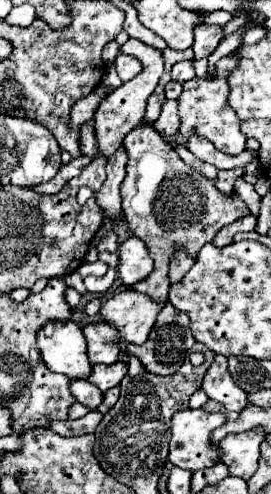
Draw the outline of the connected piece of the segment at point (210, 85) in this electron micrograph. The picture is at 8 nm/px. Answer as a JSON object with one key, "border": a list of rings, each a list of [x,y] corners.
{"border":[[[225,55],[219,63],[217,63],[217,75],[215,77],[193,77],[189,81],[183,83],[183,93],[177,99],[179,101],[179,117],[181,117],[181,137],[189,139],[193,135],[211,139],[211,143],[217,149],[225,149],[225,153],[229,155],[237,155],[245,149],[245,141],[247,137],[241,133],[239,129],[239,117],[235,115],[235,111],[229,105],[229,81],[227,75],[239,65],[239,57],[237,55]]]}

